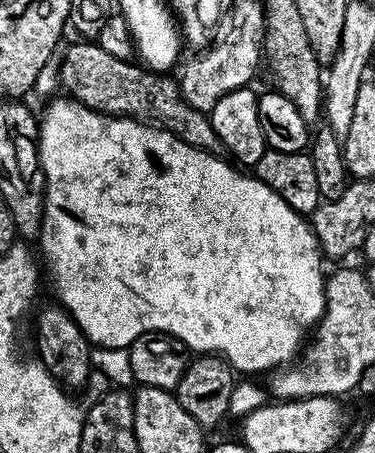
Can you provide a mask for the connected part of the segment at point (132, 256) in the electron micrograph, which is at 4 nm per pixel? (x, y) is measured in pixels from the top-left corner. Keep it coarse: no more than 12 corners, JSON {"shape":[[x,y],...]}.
{"shape":[[39,119],[39,246],[92,346],[234,372],[325,311],[306,216],[164,127]]}

